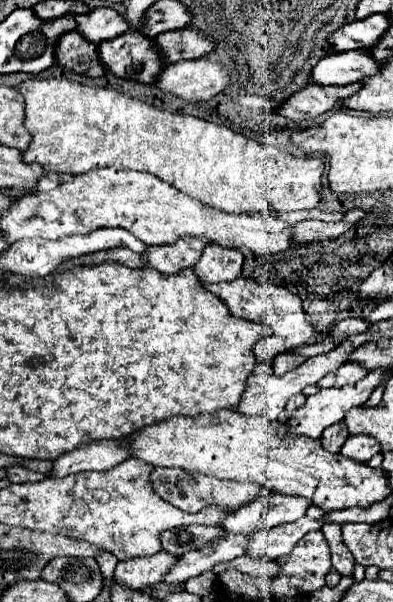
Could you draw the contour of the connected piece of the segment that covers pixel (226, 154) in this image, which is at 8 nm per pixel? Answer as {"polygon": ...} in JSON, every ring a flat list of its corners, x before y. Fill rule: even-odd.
{"polygon":[[50,77,28,79,16,89,26,101,24,125,32,135,28,149,22,151,22,159,26,163,38,163,44,167,44,171,78,175,110,165,144,171,170,183,174,189,190,195,192,199,198,199,224,213,300,211,318,207,324,173,324,161,318,157,294,157,272,145,262,145,254,139,234,133,224,125,216,125,192,115,162,111,108,87,88,87,68,79]]}

